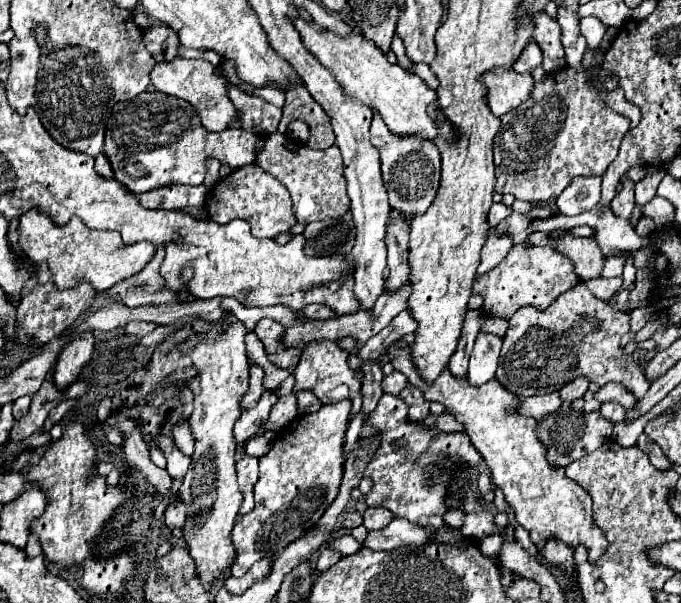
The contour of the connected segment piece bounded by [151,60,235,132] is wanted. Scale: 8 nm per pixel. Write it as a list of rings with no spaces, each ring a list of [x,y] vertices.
[[[171,60],[171,62],[157,62],[151,70],[151,84],[165,94],[183,98],[195,106],[199,112],[203,126],[207,130],[223,130],[235,120],[235,106],[231,104],[225,84],[213,72],[213,64],[205,60]]]

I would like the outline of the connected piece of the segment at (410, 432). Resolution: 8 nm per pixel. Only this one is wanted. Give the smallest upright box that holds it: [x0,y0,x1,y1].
[359,394,483,530]

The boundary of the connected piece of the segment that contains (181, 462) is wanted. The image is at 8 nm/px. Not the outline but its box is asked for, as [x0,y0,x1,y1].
[159,440,191,480]

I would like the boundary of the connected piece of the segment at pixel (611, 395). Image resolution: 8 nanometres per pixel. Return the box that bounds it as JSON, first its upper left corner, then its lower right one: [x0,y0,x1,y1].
[595,384,635,410]

